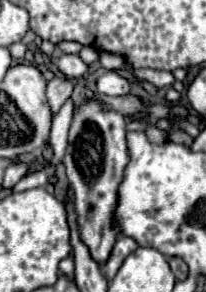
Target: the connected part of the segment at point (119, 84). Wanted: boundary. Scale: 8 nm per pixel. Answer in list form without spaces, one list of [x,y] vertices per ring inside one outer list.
[[[105,72],[97,80],[97,92],[105,96],[127,96],[129,90],[131,90],[131,84],[115,72]]]

